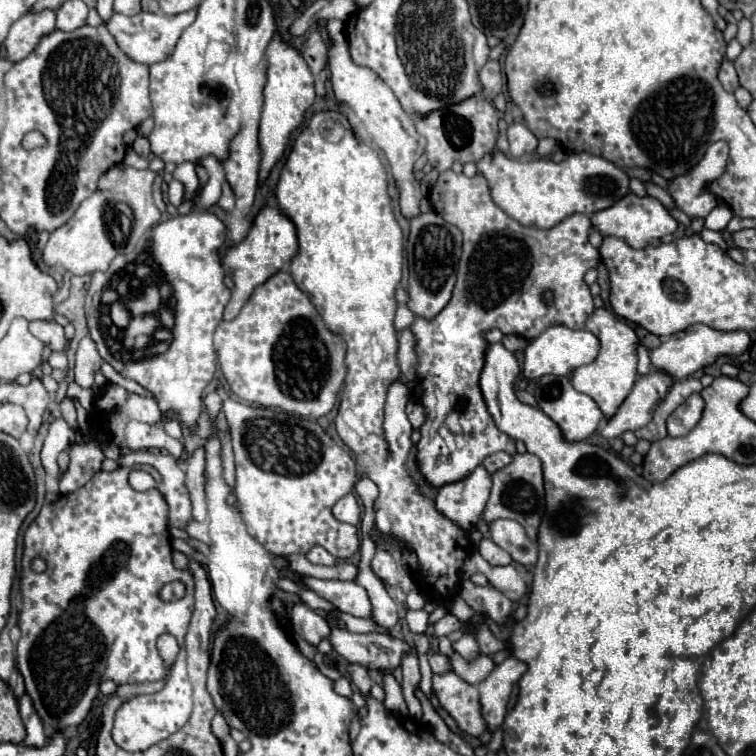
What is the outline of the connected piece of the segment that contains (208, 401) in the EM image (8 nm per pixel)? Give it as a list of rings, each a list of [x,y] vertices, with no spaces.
[[[216,392],[206,394],[206,396],[204,396],[204,408],[206,408],[206,412],[208,412],[208,416],[210,416],[212,424],[214,424],[216,416],[218,416],[220,410],[222,410],[222,398],[220,398]]]

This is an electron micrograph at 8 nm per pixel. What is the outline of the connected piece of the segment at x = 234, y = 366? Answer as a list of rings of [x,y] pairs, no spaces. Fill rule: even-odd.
[[[288,272],[274,274],[268,282],[254,290],[250,302],[242,308],[238,318],[232,322],[220,322],[214,334],[214,346],[218,352],[218,362],[230,390],[248,404],[264,408],[282,408],[288,414],[298,414],[306,418],[326,416],[334,404],[338,390],[346,376],[346,342],[342,336],[332,334],[322,316],[316,312],[310,298],[298,290]]]

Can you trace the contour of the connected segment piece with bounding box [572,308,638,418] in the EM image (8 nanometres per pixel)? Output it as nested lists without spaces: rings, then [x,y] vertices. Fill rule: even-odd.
[[[606,308],[594,310],[592,316],[586,320],[584,328],[590,330],[600,340],[600,354],[592,364],[580,366],[572,374],[572,386],[578,392],[594,398],[596,404],[600,406],[600,410],[604,412],[604,416],[610,418],[618,410],[618,406],[624,402],[624,398],[628,396],[628,392],[632,390],[632,386],[636,382],[638,338],[636,338],[636,332],[624,320],[618,320],[618,316],[608,312]]]

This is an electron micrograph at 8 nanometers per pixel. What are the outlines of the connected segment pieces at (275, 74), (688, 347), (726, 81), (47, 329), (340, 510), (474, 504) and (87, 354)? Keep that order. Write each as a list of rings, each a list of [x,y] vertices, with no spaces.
[[[274,36],[268,52],[266,52],[266,84],[264,84],[264,104],[260,110],[260,136],[258,144],[262,150],[262,162],[260,162],[260,184],[268,178],[270,170],[276,166],[276,162],[282,158],[292,130],[300,128],[304,122],[306,110],[312,106],[316,94],[314,94],[314,76],[302,58],[302,54],[286,40]]]
[[[694,324],[688,330],[682,330],[678,334],[672,334],[664,344],[660,344],[656,350],[650,352],[652,368],[664,370],[670,374],[672,380],[684,380],[692,372],[696,372],[702,366],[712,364],[722,354],[742,354],[750,348],[750,336],[744,330],[738,332],[718,332],[704,324]]]
[[[724,60],[722,62],[722,68],[720,68],[720,74],[718,74],[722,86],[728,90],[728,92],[734,92],[738,88],[738,74],[734,70],[734,64],[730,60]]]
[[[36,320],[36,322],[30,322],[30,332],[38,340],[42,340],[46,346],[50,346],[52,352],[64,352],[66,338],[64,338],[64,330],[62,330],[60,324]]]
[[[348,494],[348,496],[344,496],[336,502],[334,516],[340,522],[348,522],[348,524],[358,524],[360,522],[360,506],[358,506],[358,500],[354,498],[354,494]]]
[[[482,464],[466,478],[438,488],[436,508],[454,520],[460,528],[470,530],[480,520],[490,496],[492,478]]]
[[[90,336],[80,340],[78,352],[76,352],[76,366],[74,366],[74,382],[82,388],[90,388],[94,384],[94,374],[100,370],[103,363],[96,344]]]

